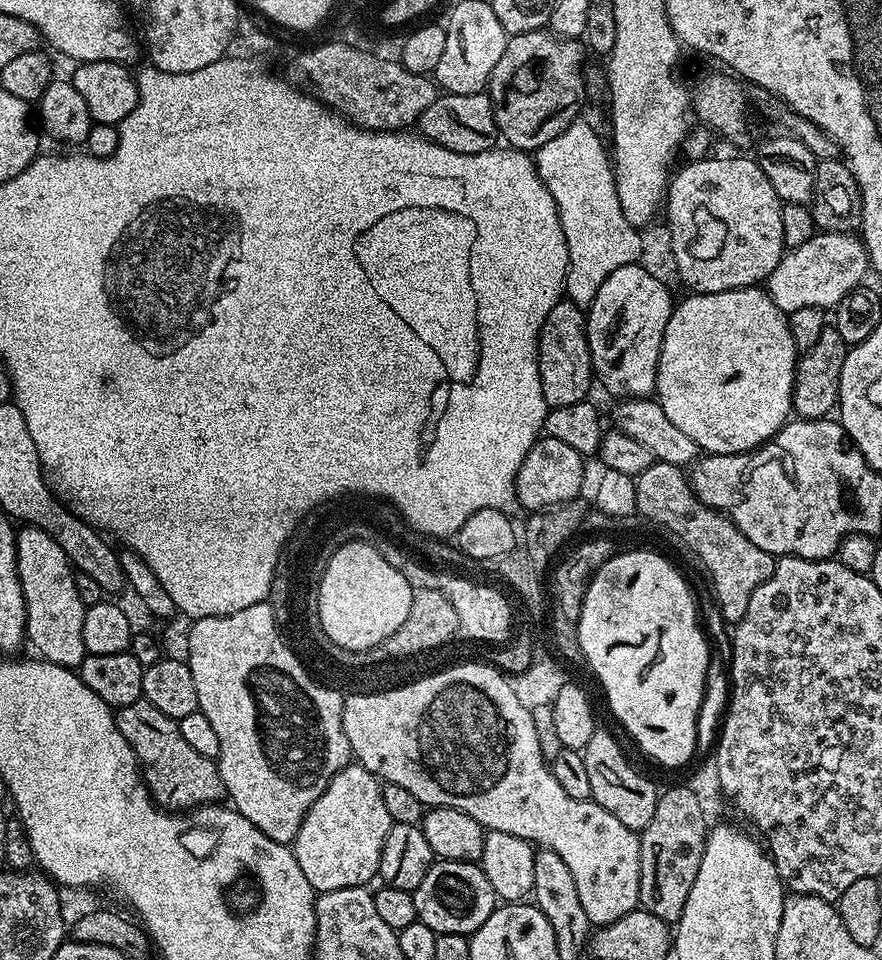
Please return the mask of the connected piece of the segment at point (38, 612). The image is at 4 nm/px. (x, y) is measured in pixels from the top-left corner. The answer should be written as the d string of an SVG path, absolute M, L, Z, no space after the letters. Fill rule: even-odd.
M24 526L16 534L16 569L22 582L22 594L26 602L26 640L36 647L35 655L63 668L79 669L86 655L82 642L82 624L86 605L78 598L78 586L74 569L68 563L66 550L54 542L54 538L41 528Z

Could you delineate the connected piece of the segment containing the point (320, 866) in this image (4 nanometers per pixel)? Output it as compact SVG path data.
M349 762L343 770L334 774L324 793L306 814L291 849L296 855L298 866L302 866L302 874L306 874L306 882L310 882L313 892L319 894L330 890L362 888L371 885L372 879L377 879L382 846L392 826L386 802L382 802L382 784L376 773L366 770L359 762Z

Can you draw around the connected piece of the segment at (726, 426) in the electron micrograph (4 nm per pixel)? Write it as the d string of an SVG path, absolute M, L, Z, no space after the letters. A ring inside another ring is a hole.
M753 286L739 288L738 290L726 290L725 292L698 292L688 294L684 301L677 303L670 314L670 322L666 322L666 334L662 338L662 350L658 358L658 374L656 375L655 399L666 410L666 418L678 426L689 436L694 438L697 449L714 456L726 454L738 454L739 452L755 452L761 444L767 444L773 436L779 434L781 428L788 423L793 415L792 387L796 381L796 362L798 353L794 346L794 338L790 334L788 317L769 298L763 287Z

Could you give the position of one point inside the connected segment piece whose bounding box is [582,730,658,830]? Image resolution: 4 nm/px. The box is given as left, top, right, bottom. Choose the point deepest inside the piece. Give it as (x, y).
(616, 785)

